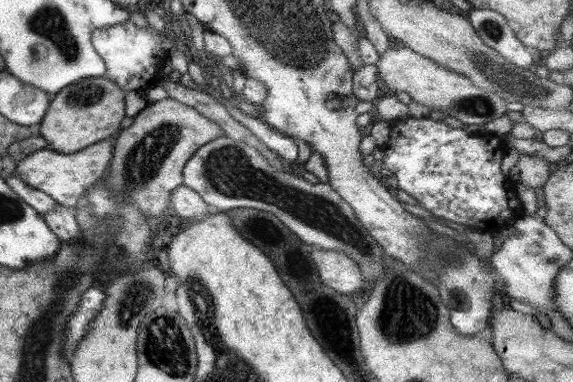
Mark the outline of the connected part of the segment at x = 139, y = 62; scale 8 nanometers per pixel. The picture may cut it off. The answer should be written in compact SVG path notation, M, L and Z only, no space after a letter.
M127 20L123 24L106 26L93 30L90 41L95 52L105 65L104 77L114 82L123 92L135 90L136 92L159 86L161 75L157 70L168 57L159 47L159 42L164 38L163 32L155 31L155 28L135 27Z

